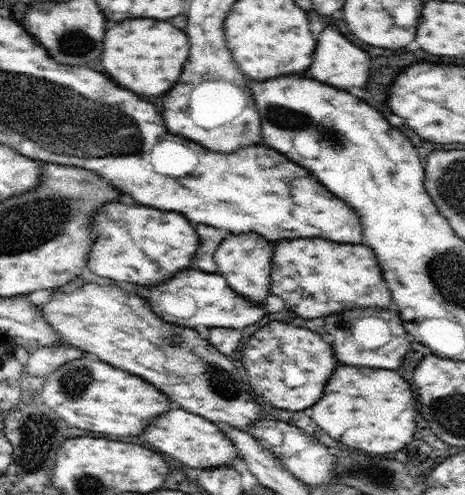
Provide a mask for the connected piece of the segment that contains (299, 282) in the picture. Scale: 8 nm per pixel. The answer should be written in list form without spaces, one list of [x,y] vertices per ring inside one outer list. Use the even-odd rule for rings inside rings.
[[[294,238],[276,242],[273,259],[271,260],[271,293],[280,296],[290,310],[304,318],[330,316],[334,312],[344,312],[355,308],[386,308],[394,307],[390,289],[382,276],[374,251],[363,243],[344,244],[344,242],[328,242],[322,238]],[[290,278],[296,284],[296,290],[288,292],[280,288],[280,280]]]

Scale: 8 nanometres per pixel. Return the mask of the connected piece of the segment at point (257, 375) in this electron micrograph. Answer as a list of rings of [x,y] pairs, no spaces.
[[[270,322],[250,336],[242,351],[242,364],[255,396],[266,398],[266,402],[276,408],[296,412],[314,406],[322,398],[336,360],[332,346],[324,342],[320,334],[304,328],[290,328],[284,322]]]

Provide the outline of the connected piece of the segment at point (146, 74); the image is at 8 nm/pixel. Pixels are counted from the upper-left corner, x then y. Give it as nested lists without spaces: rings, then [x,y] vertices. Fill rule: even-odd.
[[[130,18],[106,30],[102,64],[108,76],[120,86],[140,96],[160,96],[180,78],[182,66],[188,60],[188,48],[186,34],[176,26],[154,18]]]

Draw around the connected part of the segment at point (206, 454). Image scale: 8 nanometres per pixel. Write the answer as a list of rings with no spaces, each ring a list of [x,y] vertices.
[[[182,407],[168,409],[168,412],[156,416],[154,420],[149,420],[143,432],[144,440],[150,446],[158,448],[158,452],[170,454],[172,458],[184,462],[186,466],[194,468],[194,472],[200,472],[202,469],[209,469],[213,466],[232,465],[238,468],[242,464],[242,454],[224,433],[224,429],[221,430],[218,424],[203,416],[192,414]]]

